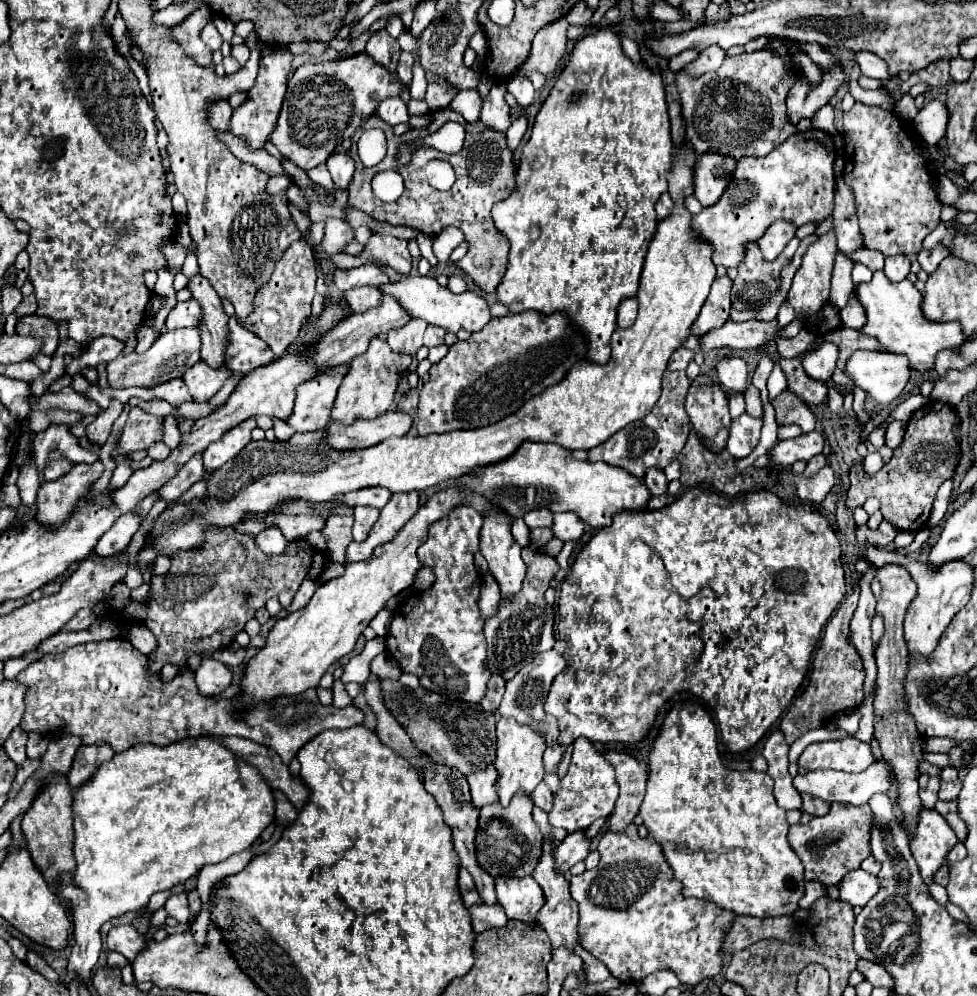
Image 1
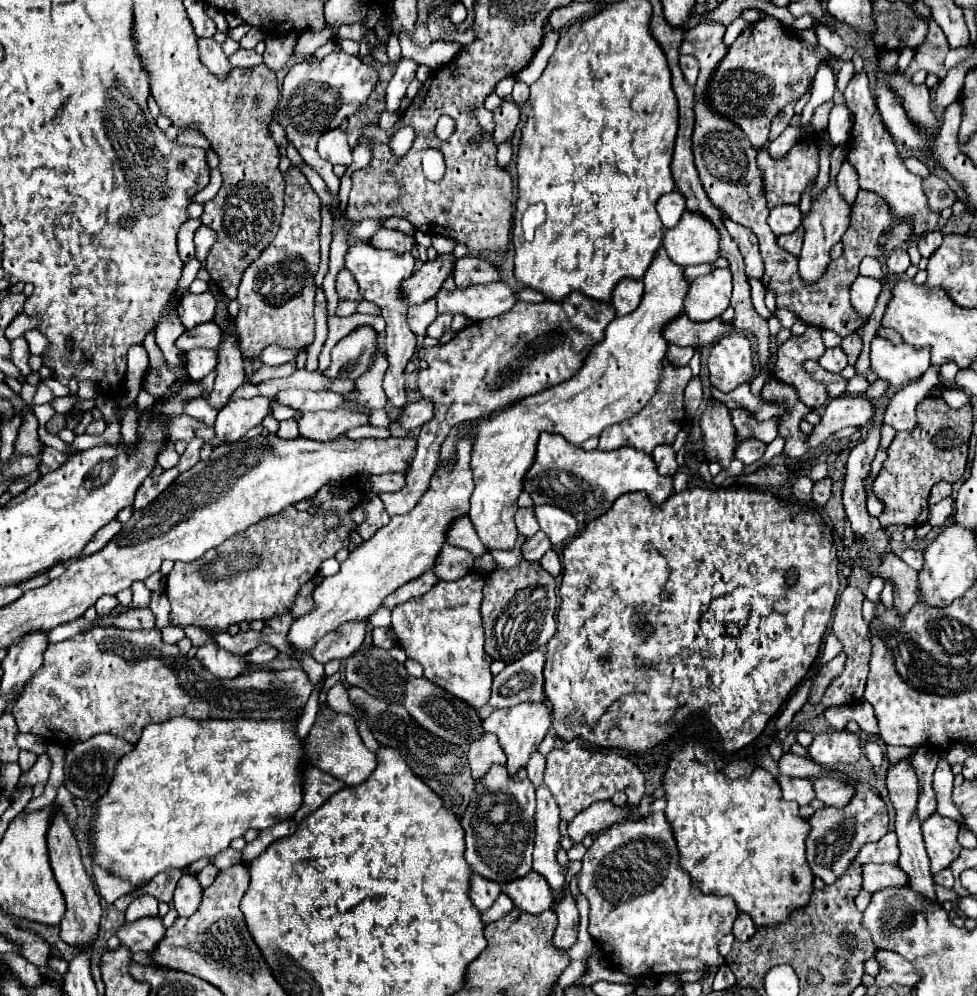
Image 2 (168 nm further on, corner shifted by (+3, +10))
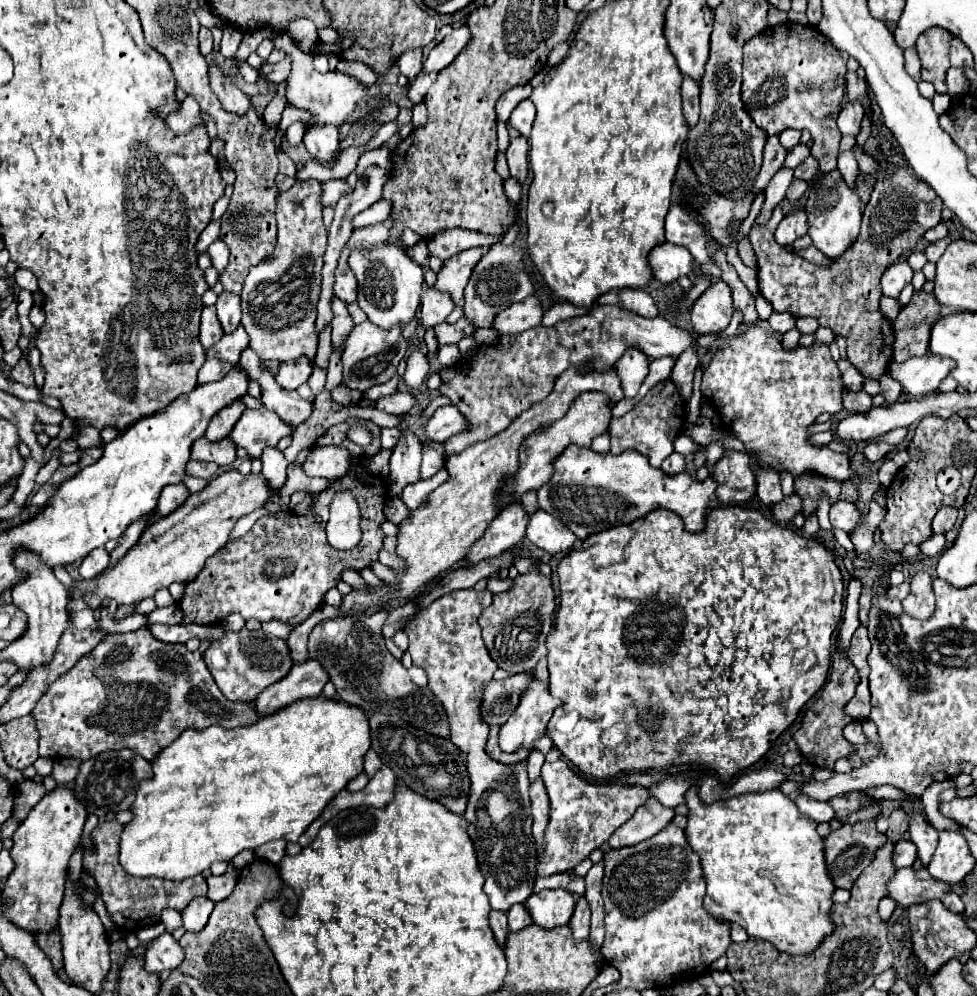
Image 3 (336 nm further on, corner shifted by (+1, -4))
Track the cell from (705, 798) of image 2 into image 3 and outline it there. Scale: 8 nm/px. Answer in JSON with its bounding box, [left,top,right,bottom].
[685,786,835,956]

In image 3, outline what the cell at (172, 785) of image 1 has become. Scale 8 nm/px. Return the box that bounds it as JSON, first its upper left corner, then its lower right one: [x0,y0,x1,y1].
[121,696,371,880]

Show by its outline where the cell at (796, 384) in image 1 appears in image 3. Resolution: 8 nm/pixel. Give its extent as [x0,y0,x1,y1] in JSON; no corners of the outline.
[843,392,873,412]

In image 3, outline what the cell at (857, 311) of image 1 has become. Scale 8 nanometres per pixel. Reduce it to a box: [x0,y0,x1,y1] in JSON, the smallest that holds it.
[881,296,901,320]

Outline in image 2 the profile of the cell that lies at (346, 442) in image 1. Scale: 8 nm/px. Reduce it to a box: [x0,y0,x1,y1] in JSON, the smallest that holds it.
[391,400,433,432]

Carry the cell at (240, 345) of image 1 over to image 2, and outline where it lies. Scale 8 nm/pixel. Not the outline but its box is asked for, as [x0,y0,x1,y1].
[259,344,293,366]

